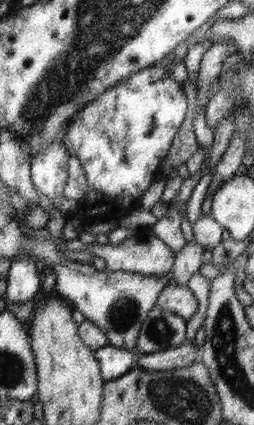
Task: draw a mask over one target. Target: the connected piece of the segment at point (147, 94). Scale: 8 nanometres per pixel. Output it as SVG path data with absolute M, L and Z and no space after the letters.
M156 63L117 82L77 111L63 146L80 161L89 187L73 214L66 214L66 222L78 218L88 228L99 219L117 221L137 207L141 196L161 177L160 163L186 116L186 97L183 83L171 77L170 67Z

